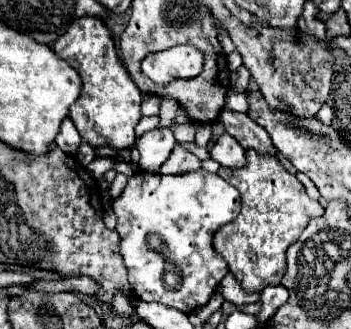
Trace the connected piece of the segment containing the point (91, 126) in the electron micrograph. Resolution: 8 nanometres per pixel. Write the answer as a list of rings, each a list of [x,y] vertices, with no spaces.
[[[98,17],[76,19],[70,29],[56,39],[52,49],[82,77],[82,93],[70,107],[70,119],[74,121],[82,139],[94,149],[110,147],[116,151],[126,151],[134,147],[134,127],[142,119],[142,91],[136,87],[122,61],[118,59],[116,45],[104,21]]]

